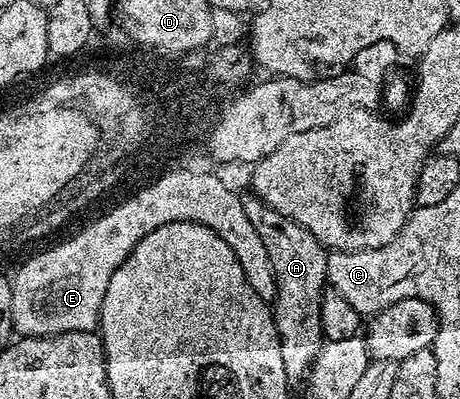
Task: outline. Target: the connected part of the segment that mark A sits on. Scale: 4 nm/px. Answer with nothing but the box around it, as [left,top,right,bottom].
[242,197,329,381]

